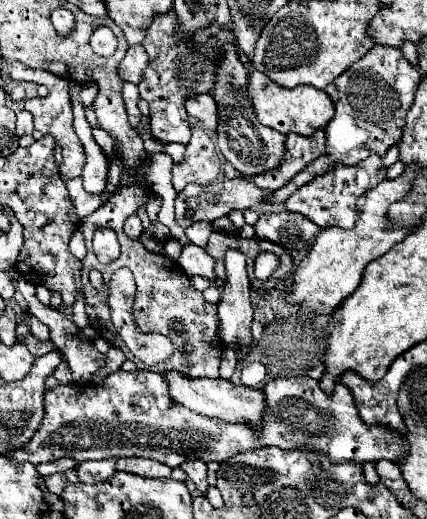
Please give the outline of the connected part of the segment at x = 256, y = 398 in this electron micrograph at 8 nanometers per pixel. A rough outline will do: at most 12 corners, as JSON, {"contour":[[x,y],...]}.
{"contour":[[162,378],[170,398],[208,418],[246,422],[256,432],[262,390],[216,378]]}

